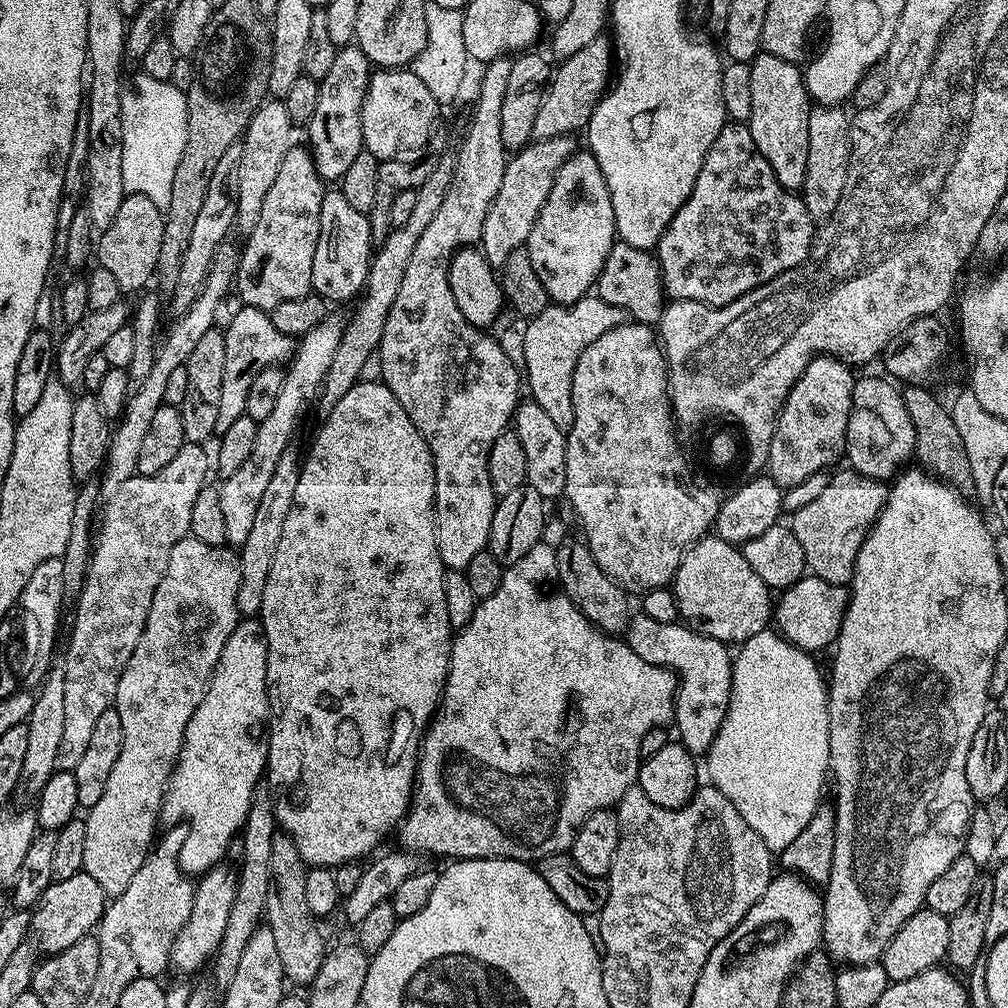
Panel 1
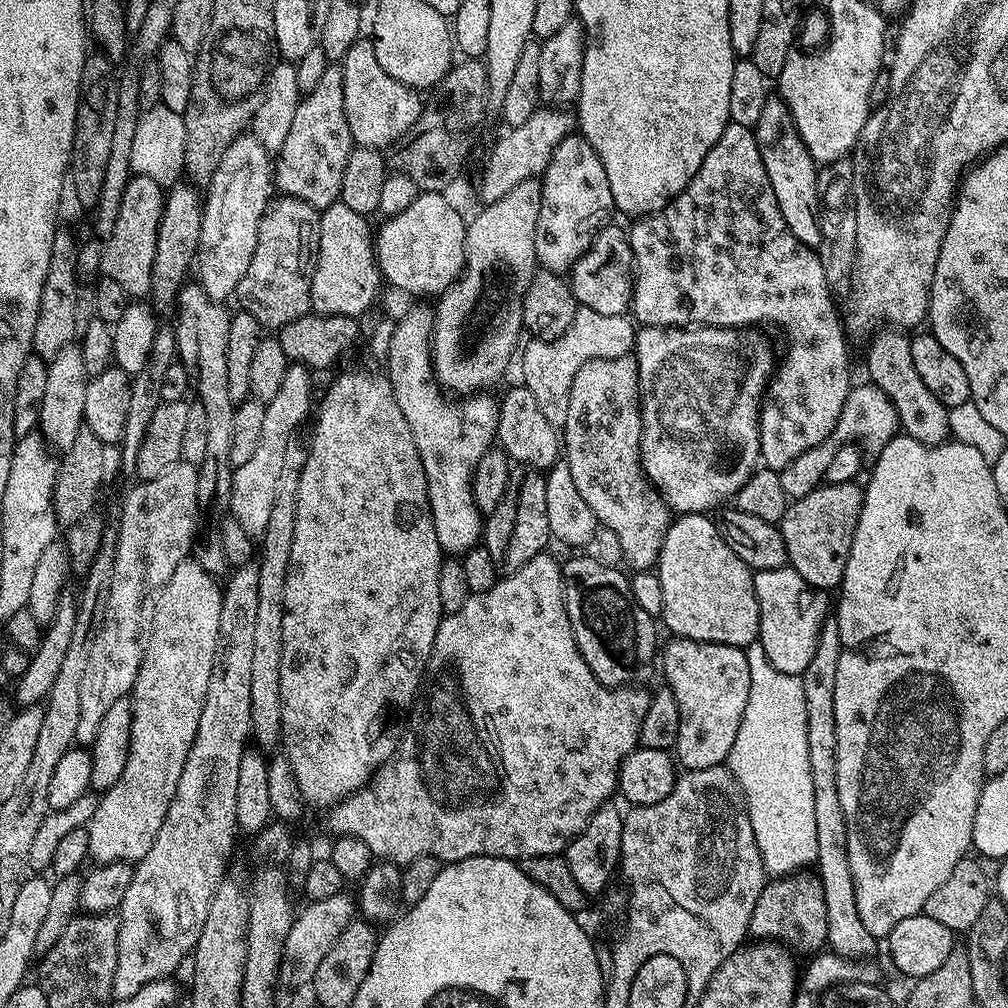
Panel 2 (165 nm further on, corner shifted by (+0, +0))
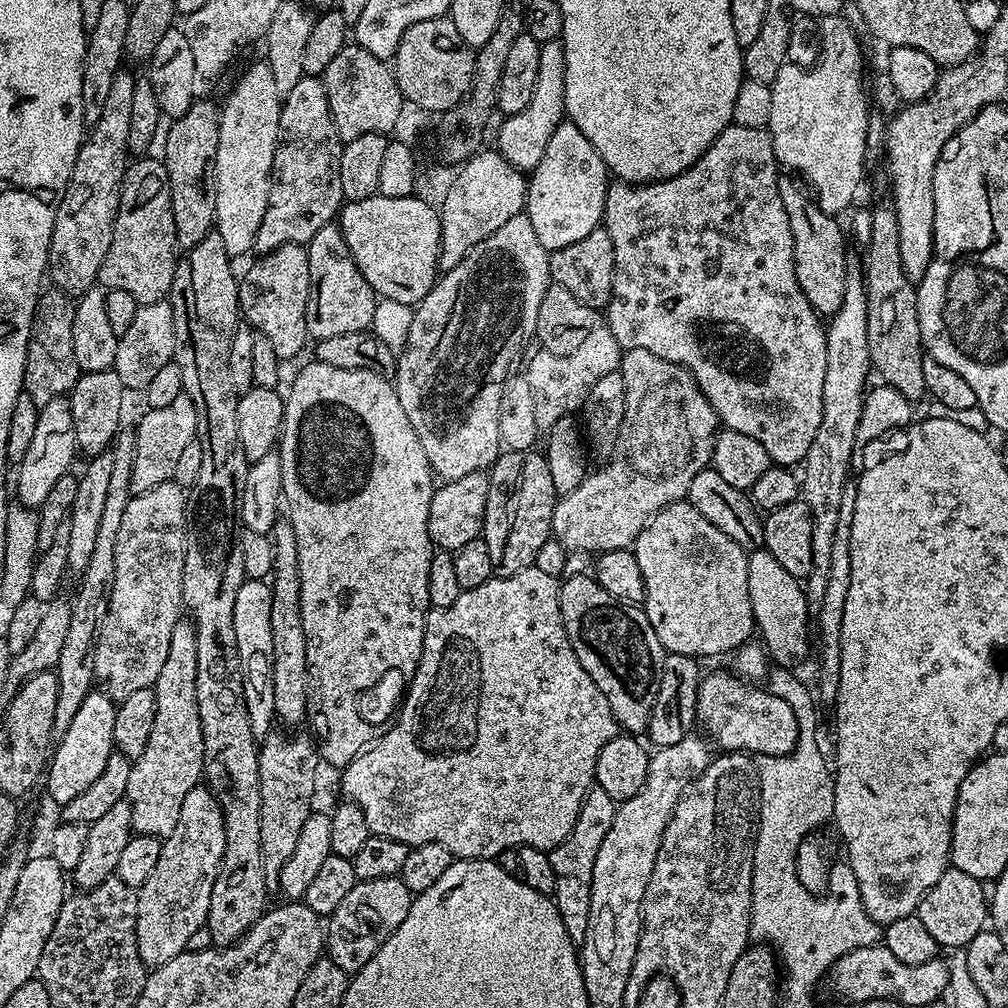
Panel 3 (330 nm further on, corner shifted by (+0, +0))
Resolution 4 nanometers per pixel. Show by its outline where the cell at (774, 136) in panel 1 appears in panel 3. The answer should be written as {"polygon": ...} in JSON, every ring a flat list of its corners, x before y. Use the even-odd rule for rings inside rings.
{"polygon":[[791,175,780,177,782,206,786,206,786,218,790,218,790,234,794,238,794,262,798,286,806,294,810,306,821,317,830,318,842,306,842,294,846,290,846,270,844,269,844,232,840,220,822,211,820,205,807,191,803,192]]}

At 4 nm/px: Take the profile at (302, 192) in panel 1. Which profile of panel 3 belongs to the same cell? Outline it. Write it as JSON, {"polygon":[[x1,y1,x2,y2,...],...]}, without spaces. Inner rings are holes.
{"polygon":[[283,244,273,250,273,252,265,252,259,257,260,261,257,264,252,264,248,268,248,273,239,277,238,283,240,286,240,311,243,319,247,323,251,324,253,329,259,335,264,336,270,342,270,346,274,346,274,354,278,354,278,358,281,362,288,362,291,356,296,356,304,348,304,343,309,343,310,337,306,330,306,306,308,305,308,299,310,298,310,262,308,261,308,250,303,244]]}

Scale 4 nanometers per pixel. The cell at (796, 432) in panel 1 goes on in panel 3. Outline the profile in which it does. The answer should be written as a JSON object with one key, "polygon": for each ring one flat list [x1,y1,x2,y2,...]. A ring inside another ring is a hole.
{"polygon":[[731,123,727,128,722,130,722,134,718,134,718,138,714,138,712,145,700,155,698,162,694,162,694,166,690,166,685,172,678,174,674,178,670,178,669,180,655,180,652,184,609,183,602,227,610,234,610,242,614,242,614,286,612,287,612,297,606,309,606,315,608,315,606,326,614,334,614,338,618,338,621,349,650,350,650,354,658,354,658,358,666,358,666,362,674,362,687,368,692,373,692,377,695,378,696,384,702,390,702,394,710,402,712,409,716,411,717,421,725,429,741,431,742,434,748,434,755,441,760,442,764,447,763,455,769,456,773,465,796,466,803,461,805,454,810,450,810,442,814,442,814,434,818,434,818,425,822,423,822,382,826,382,826,346,828,345,828,333,825,321,822,319,820,313,814,310,814,306,810,306,806,294,798,286,796,263,794,262,794,238,790,234,790,218,786,218,786,206,782,206,782,194,780,193,781,173,779,171,776,172,776,168,778,169,778,161,774,154,772,135,768,132,767,128,751,128,750,126,738,126]]}

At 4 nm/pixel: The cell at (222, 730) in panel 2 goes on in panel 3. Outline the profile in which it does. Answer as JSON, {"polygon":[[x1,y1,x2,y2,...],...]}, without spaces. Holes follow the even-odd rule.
{"polygon":[[198,786,182,798,182,810,178,814,178,826,162,840,162,854,150,878,138,889,138,918,136,919,136,941,138,954,149,969,161,968,170,958,178,958,185,951,186,942,198,929,205,927,210,910,210,890,218,878,220,863,226,850,226,826,224,815,207,786]]}

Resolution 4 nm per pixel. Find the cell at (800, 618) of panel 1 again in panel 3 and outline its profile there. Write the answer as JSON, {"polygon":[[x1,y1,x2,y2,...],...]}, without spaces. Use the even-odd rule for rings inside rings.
{"polygon":[[764,548,748,552,748,585,755,631,776,666,796,666,808,652,808,611,810,605,803,583,790,574]]}

